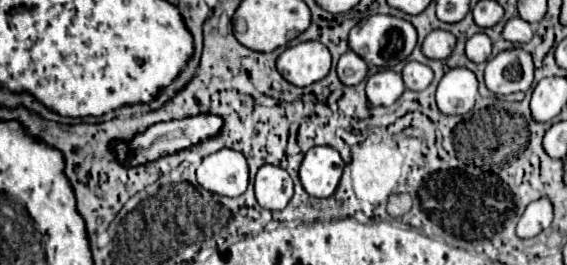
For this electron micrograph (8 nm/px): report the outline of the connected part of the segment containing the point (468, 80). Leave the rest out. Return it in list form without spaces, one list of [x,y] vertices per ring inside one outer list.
[[[450,69],[436,89],[436,103],[444,115],[466,115],[476,101],[478,81],[470,69]]]

